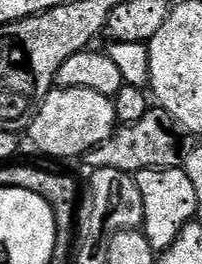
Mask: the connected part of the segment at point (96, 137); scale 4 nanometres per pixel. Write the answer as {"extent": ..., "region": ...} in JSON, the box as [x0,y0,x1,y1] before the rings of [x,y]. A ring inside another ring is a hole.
{"extent":[29,88,120,158],"region":[[[53,88],[37,113],[29,122],[30,141],[46,157],[78,157],[85,158],[100,143],[104,143],[120,122],[116,115],[116,107],[111,98],[100,95],[100,91],[87,89]]]}

